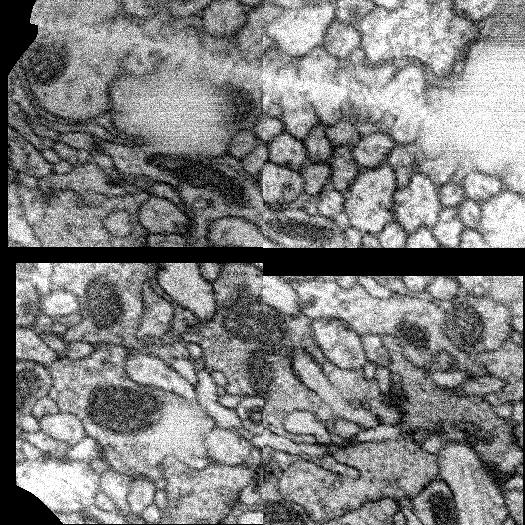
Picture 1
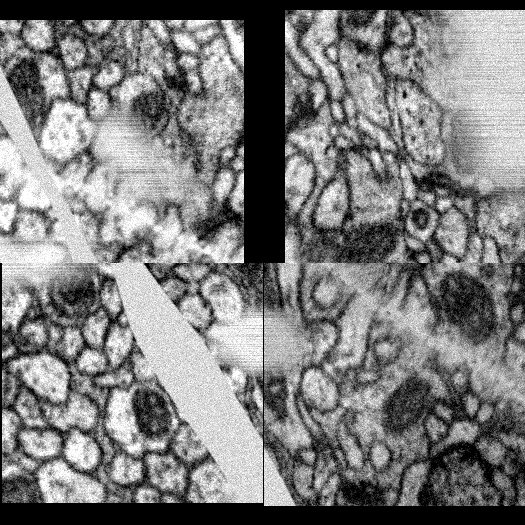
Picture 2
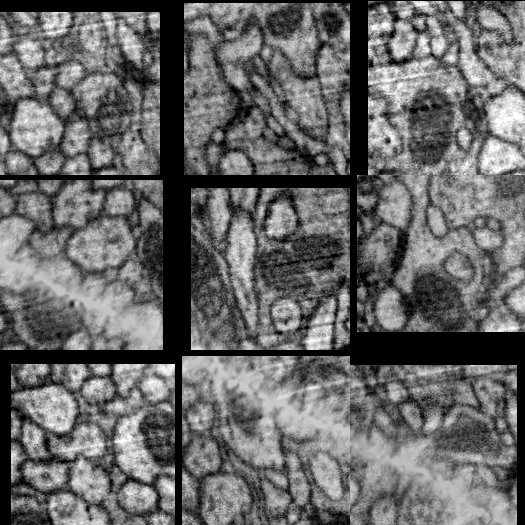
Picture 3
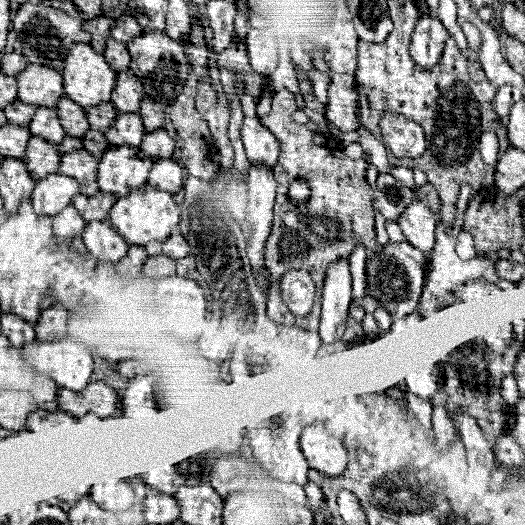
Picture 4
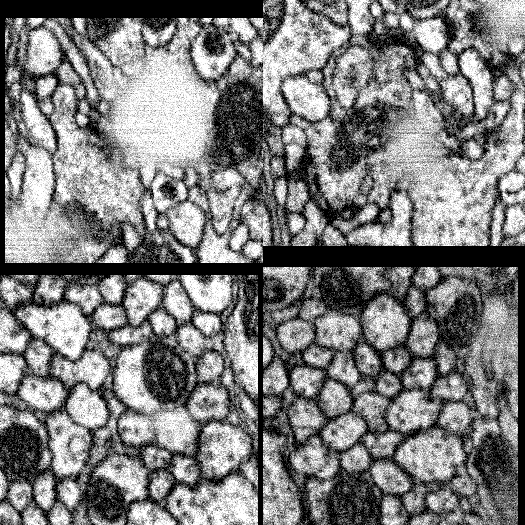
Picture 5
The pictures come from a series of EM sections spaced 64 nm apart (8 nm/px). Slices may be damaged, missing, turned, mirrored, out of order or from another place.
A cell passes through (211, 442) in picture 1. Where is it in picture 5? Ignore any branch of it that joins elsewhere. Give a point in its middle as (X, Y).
(186, 222)

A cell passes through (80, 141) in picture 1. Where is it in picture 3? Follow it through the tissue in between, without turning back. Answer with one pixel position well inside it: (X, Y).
(277, 501)

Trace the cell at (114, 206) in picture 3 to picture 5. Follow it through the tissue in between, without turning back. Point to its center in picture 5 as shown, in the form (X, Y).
(456, 417)

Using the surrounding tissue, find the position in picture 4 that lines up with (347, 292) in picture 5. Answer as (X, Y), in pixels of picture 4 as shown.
(44, 44)

